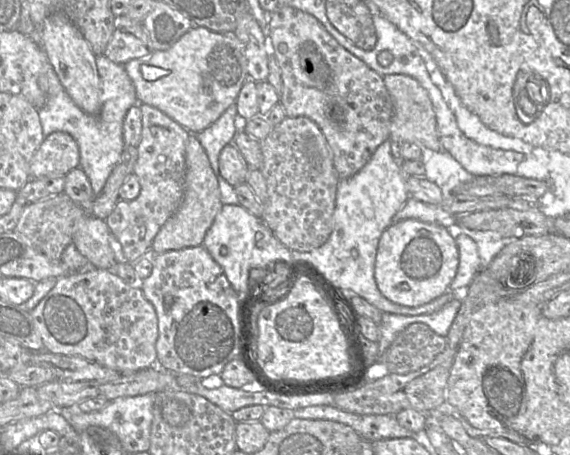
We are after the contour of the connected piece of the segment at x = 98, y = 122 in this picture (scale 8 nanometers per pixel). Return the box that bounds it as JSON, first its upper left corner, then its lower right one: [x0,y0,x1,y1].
[38,55,138,196]

